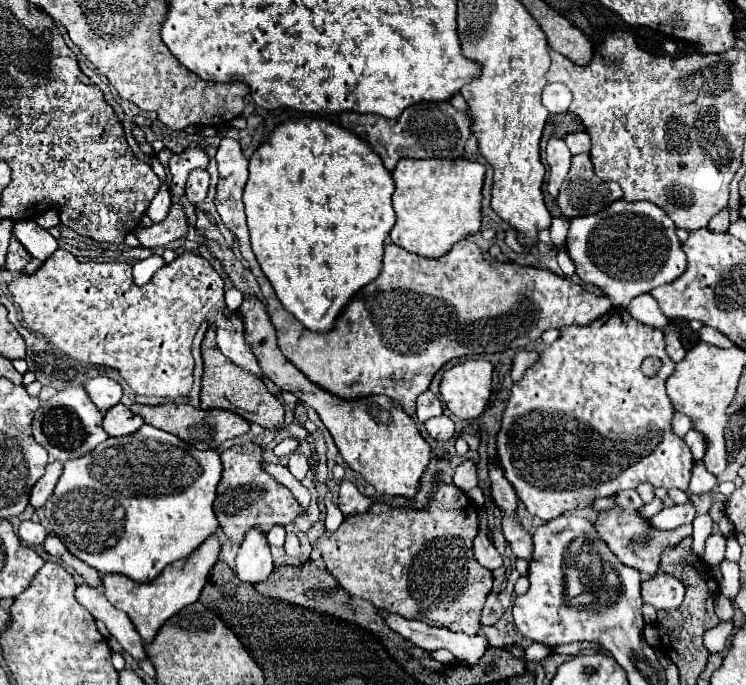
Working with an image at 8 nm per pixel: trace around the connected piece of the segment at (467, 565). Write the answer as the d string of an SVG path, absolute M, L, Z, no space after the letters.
M436 476L428 506L394 508L380 500L372 500L368 512L372 512L374 516L348 516L338 530L326 530L318 540L312 542L312 548L320 552L326 568L334 574L340 586L348 594L370 600L374 606L398 614L406 620L420 620L428 626L440 626L470 636L478 634L480 612L488 592L492 590L492 572L482 568L472 556L472 540L478 534L480 508L460 488L456 488L454 484L444 484Z

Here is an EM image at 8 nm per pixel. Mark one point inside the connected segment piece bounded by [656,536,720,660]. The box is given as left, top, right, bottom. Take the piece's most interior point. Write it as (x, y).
(681, 630)

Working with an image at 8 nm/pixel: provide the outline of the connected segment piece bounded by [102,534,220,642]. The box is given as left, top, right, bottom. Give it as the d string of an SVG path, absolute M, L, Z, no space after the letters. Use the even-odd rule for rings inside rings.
M212 534L210 538L204 540L204 546L200 546L200 550L194 550L186 560L180 560L178 564L166 566L160 572L160 578L154 578L150 584L136 584L130 578L124 578L120 574L106 574L102 578L104 594L114 608L128 614L128 618L140 632L142 640L152 642L152 638L168 618L172 618L178 610L198 600L210 570L218 562L218 556L220 556L220 542L218 542L218 536ZM172 568L180 568L180 570L172 570Z

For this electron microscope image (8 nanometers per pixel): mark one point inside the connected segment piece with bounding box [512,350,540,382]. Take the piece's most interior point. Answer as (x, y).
(524, 359)

